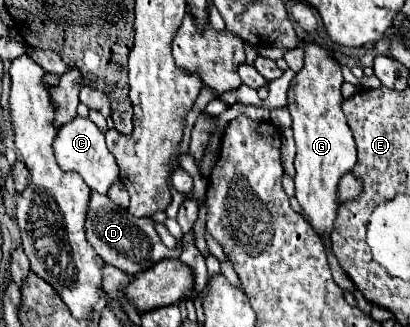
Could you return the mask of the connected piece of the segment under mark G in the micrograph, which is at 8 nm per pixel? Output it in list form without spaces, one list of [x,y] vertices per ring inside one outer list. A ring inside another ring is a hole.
[[[309,44],[305,48],[305,66],[293,78],[289,88],[289,110],[293,118],[293,132],[297,144],[295,198],[303,208],[303,218],[309,222],[309,226],[323,242],[331,236],[337,212],[341,208],[337,194],[339,180],[357,164],[355,140],[341,110],[341,84],[343,74],[339,64],[333,58],[329,58],[329,54],[321,46]]]

